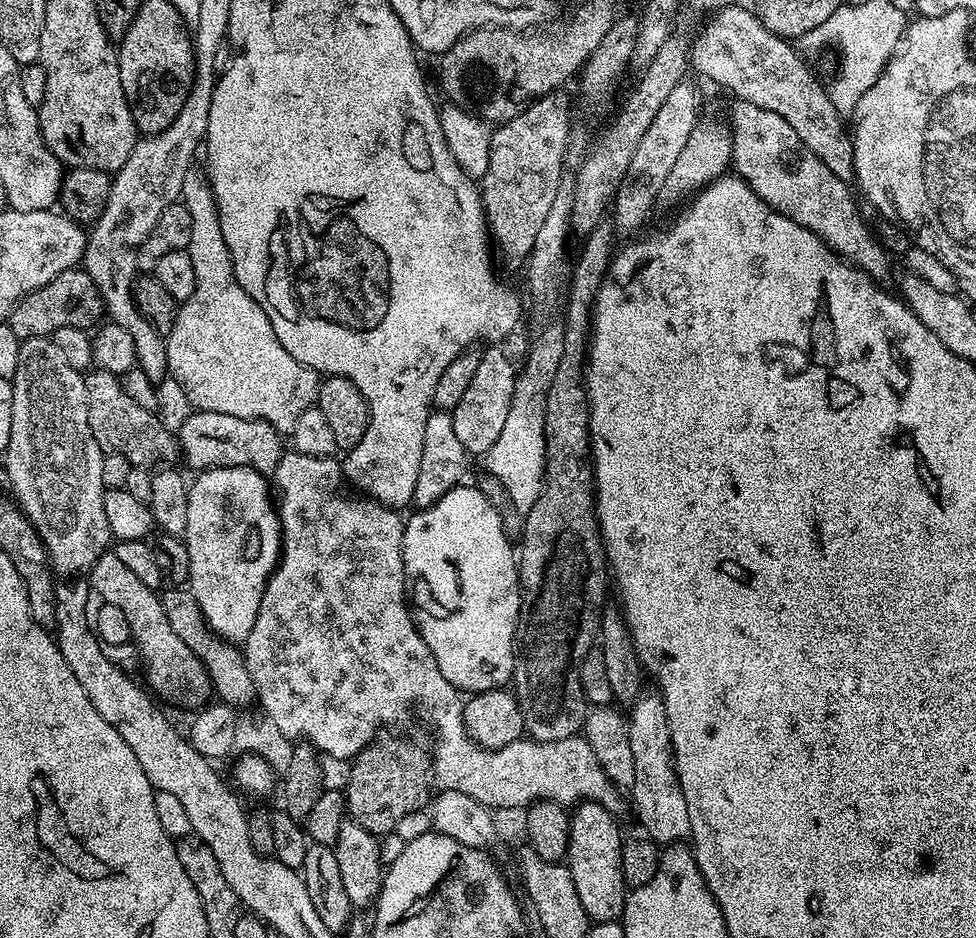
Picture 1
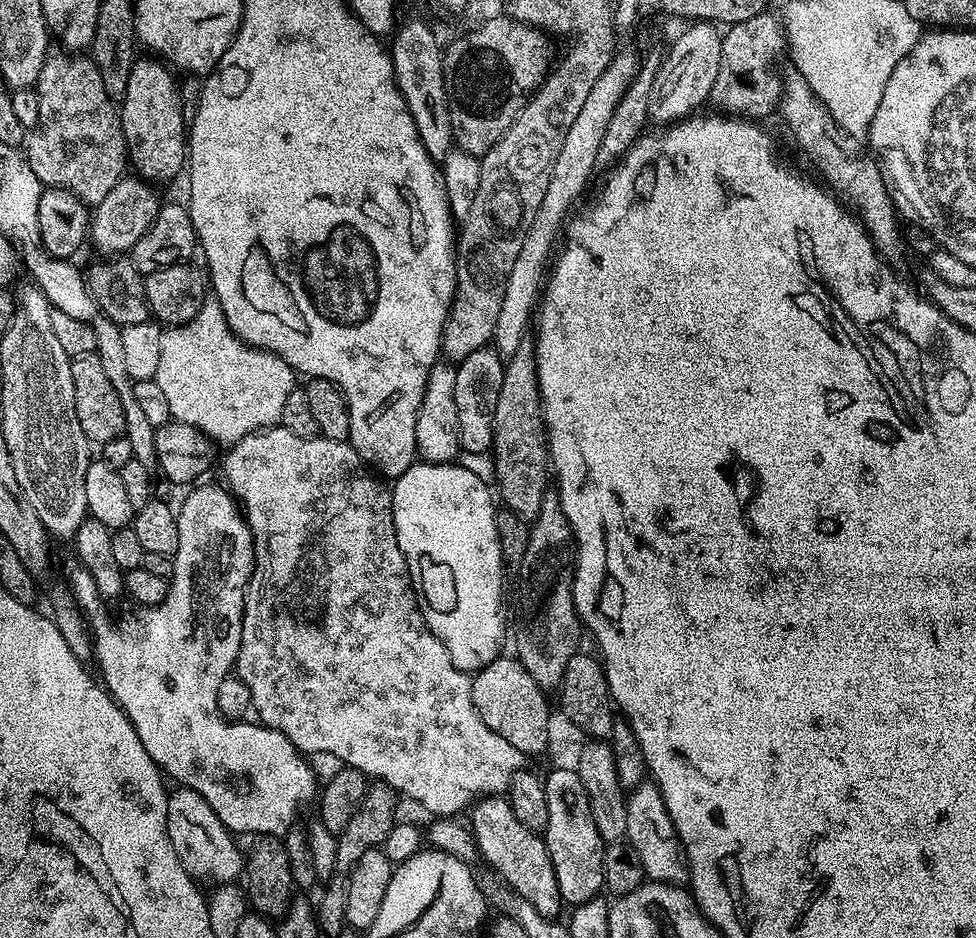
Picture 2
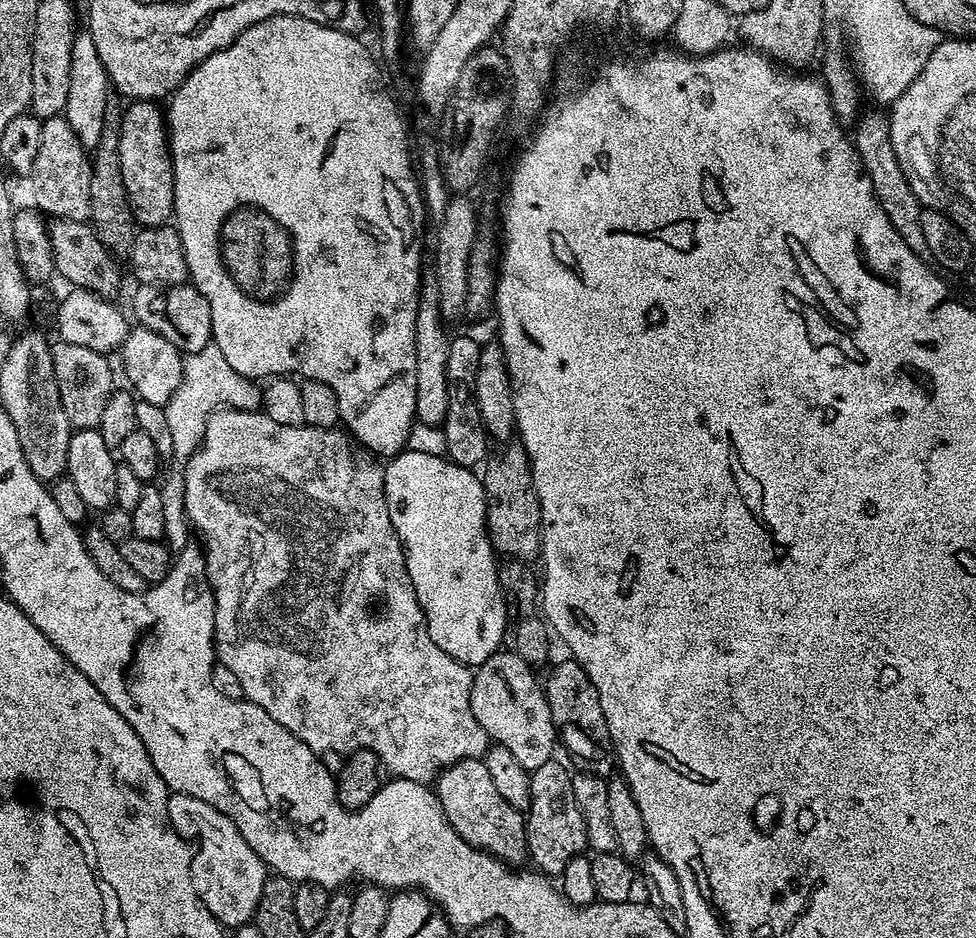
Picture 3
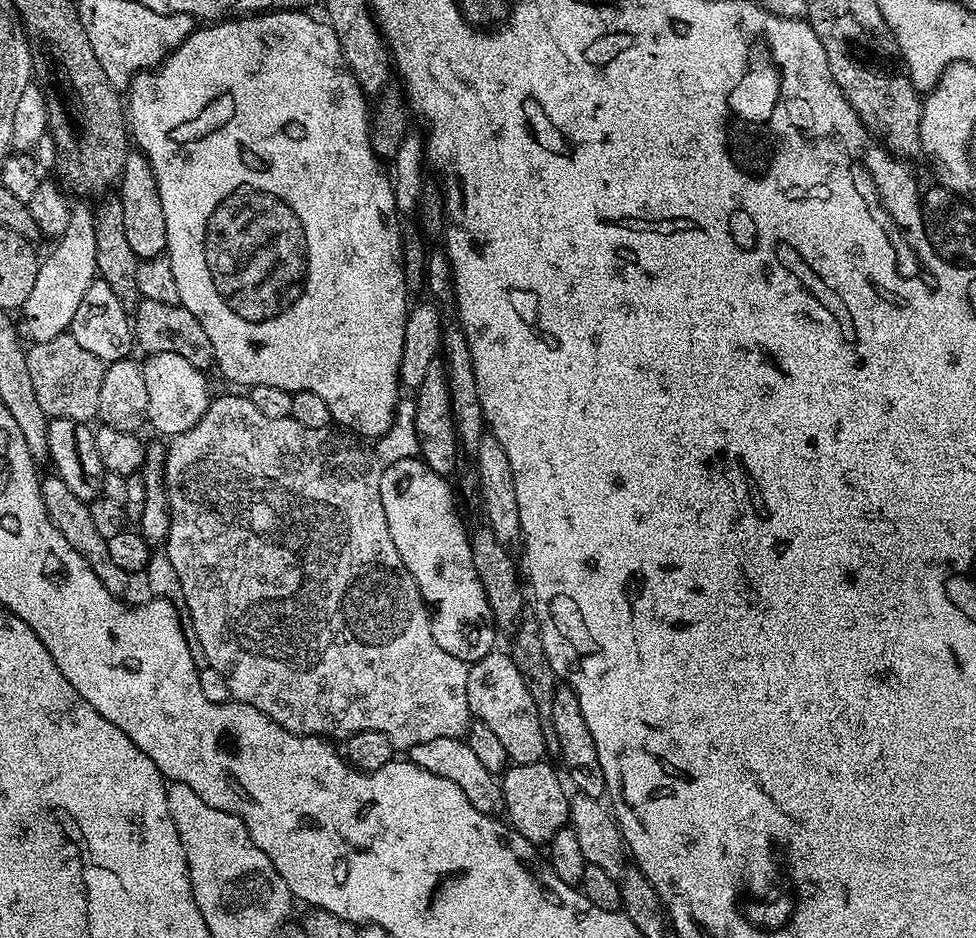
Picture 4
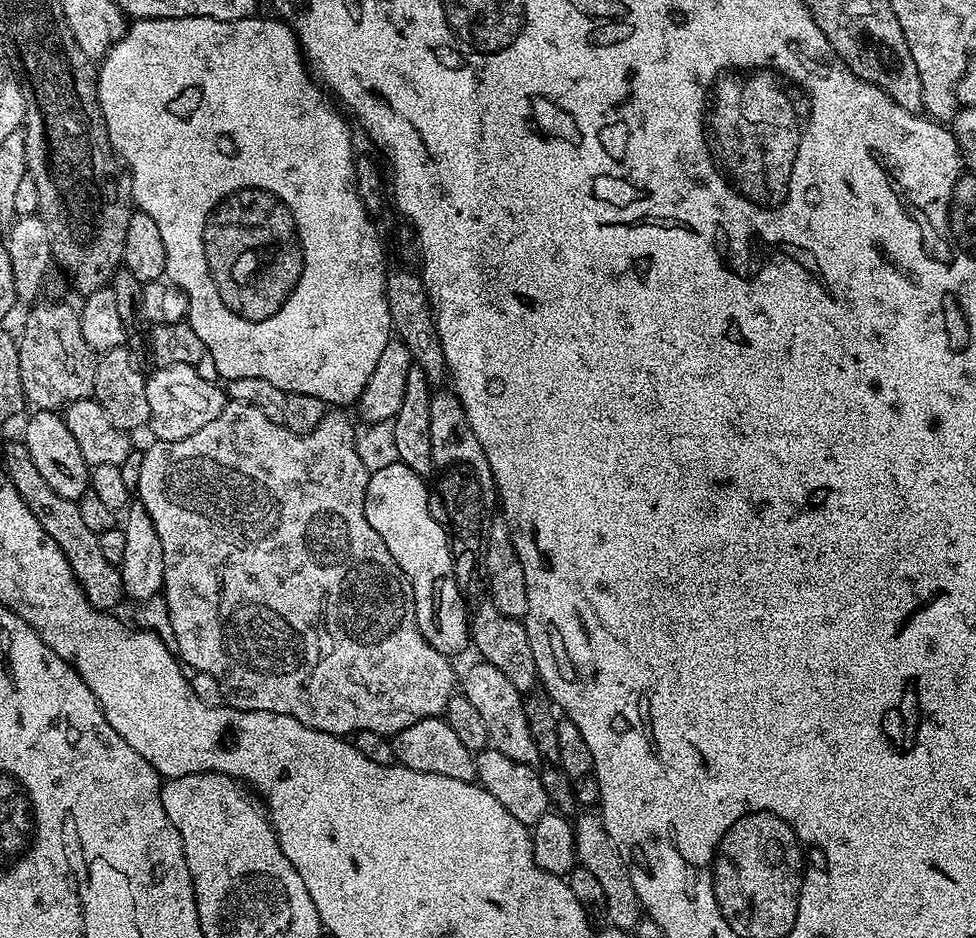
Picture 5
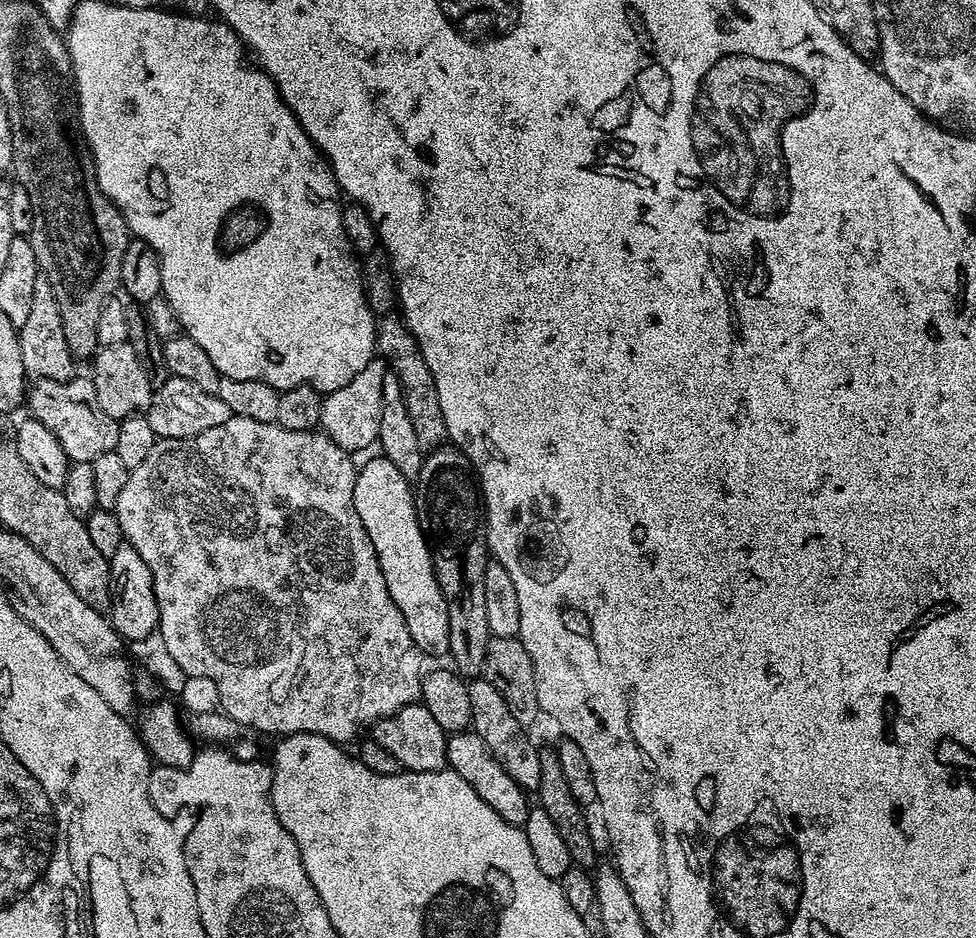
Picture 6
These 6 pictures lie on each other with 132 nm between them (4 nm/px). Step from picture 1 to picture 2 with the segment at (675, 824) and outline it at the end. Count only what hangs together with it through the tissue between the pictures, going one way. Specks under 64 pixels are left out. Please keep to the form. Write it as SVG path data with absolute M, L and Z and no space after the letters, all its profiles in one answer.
M641 782L626 799L626 843L638 850L645 877L658 884L683 885L689 879L688 855L684 853L684 844L676 833L658 786L654 782Z

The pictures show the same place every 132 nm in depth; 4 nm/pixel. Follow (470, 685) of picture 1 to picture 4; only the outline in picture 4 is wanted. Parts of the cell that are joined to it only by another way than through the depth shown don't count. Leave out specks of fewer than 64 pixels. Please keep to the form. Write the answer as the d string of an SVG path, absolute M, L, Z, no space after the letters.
M402 460L385 467L380 483L380 497L382 510L386 510L386 526L390 526L390 538L394 546L398 546L398 554L406 570L410 570L424 603L428 606L434 642L438 642L438 646L442 646L446 654L454 654L454 658L471 666L486 658L486 654L497 647L498 629L492 623L492 611L486 602L482 582L478 582L478 570L474 570L470 532L464 529L464 524L456 513L456 500L452 497L452 488L448 483L445 477L430 470L430 466L423 460Z

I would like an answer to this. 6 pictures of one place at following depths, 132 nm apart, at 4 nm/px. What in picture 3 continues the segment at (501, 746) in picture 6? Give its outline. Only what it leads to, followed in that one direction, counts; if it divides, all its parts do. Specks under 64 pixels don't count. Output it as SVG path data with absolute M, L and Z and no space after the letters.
M501 650L486 658L486 662L479 664L472 672L472 689L468 692L470 710L478 726L486 730L489 741L506 746L506 750L510 750L510 754L514 754L517 762L530 773L536 772L538 766L546 766L546 762L553 759L555 752L552 751L558 748L556 727L552 721L548 699L544 696L541 681L536 681L532 672L535 672L533 665L522 662L522 658L518 658L512 652Z

